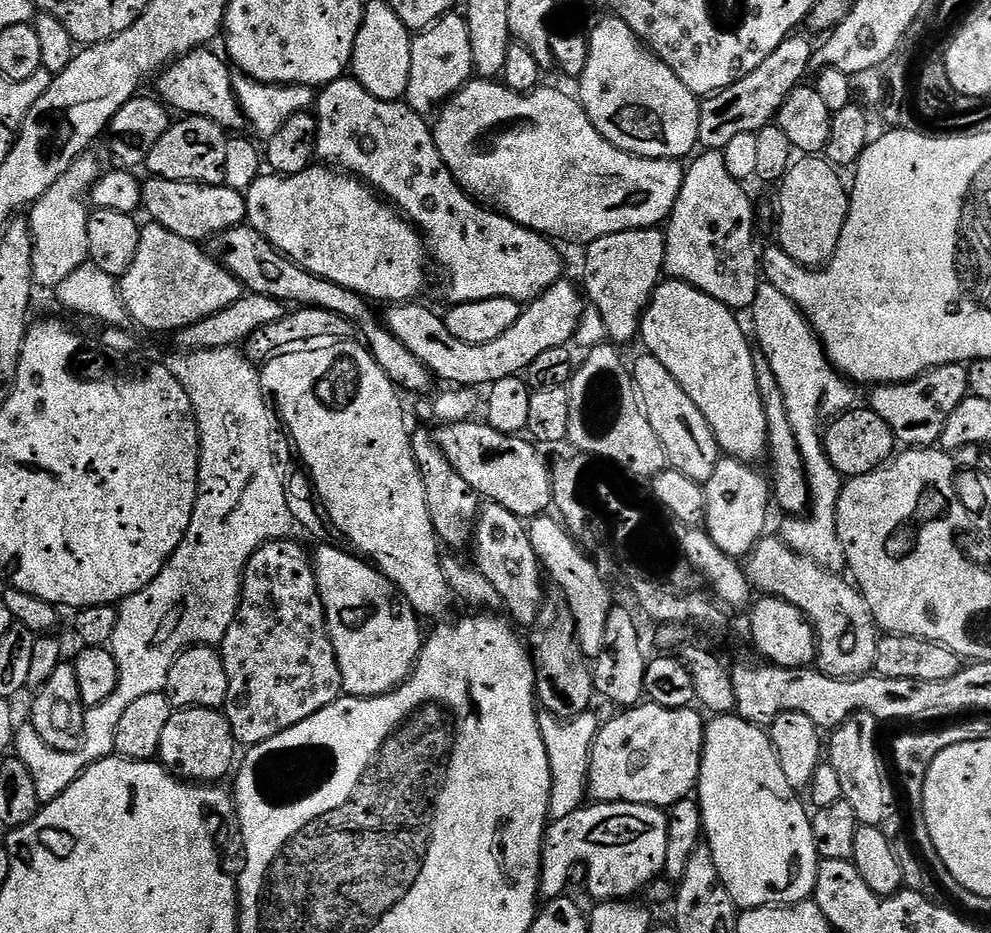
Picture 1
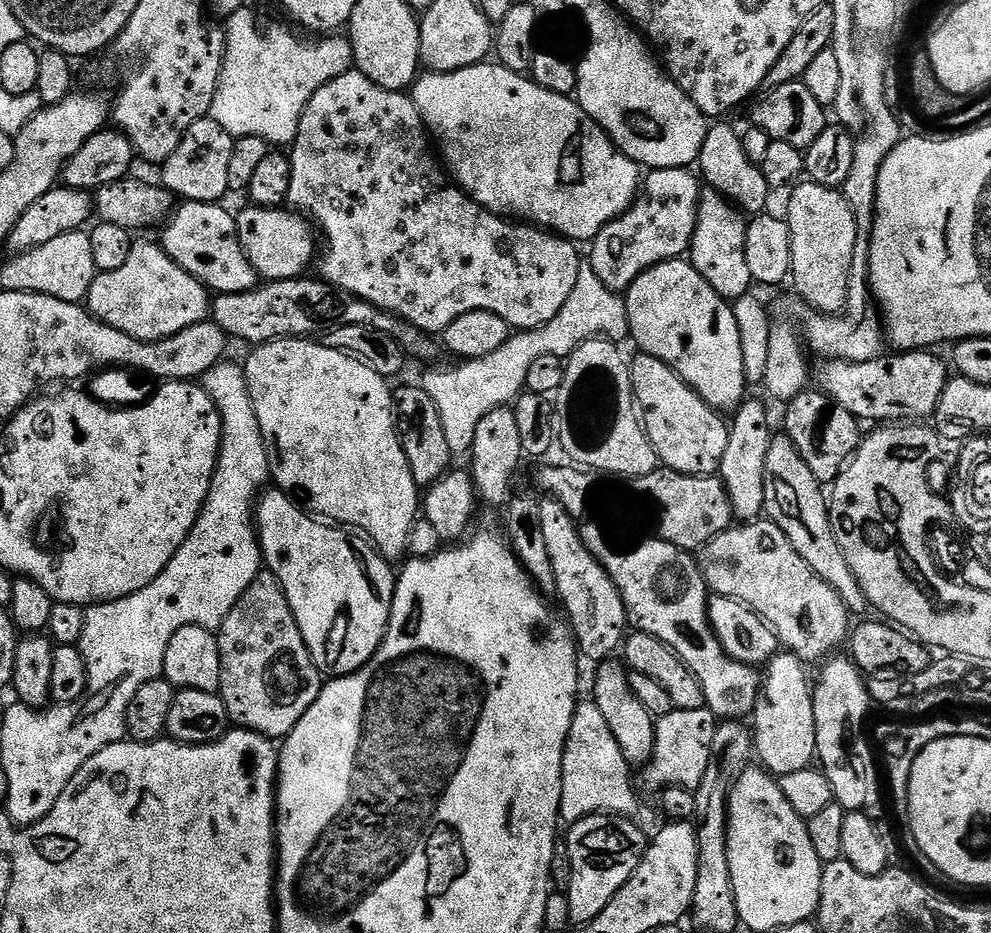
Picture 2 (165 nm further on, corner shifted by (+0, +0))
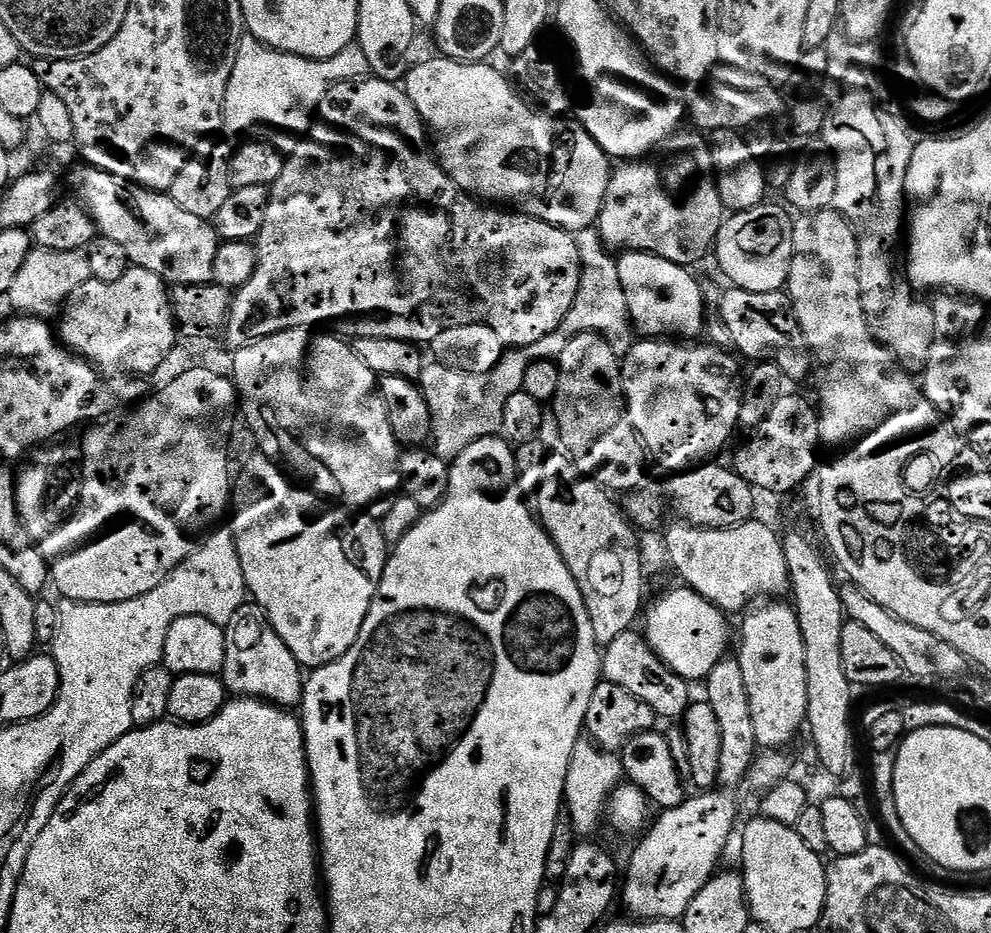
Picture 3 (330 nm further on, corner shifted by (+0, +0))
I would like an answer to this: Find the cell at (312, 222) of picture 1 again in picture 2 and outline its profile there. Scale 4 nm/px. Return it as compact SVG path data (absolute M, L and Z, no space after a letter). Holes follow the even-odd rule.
M284 206L279 208L247 207L242 209L241 212L235 213L236 229L238 230L238 238L242 242L242 250L250 262L250 266L254 266L257 277L261 281L267 282L270 280L295 280L297 276L305 275L311 264L313 267L318 256L318 247L316 248L318 232L310 223L308 217Z

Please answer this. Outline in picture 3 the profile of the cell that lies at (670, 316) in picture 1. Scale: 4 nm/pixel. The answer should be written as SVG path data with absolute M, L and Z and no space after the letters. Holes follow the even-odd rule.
M621 252L616 260L618 282L626 294L633 329L644 338L696 338L704 328L704 289L689 269L649 252Z

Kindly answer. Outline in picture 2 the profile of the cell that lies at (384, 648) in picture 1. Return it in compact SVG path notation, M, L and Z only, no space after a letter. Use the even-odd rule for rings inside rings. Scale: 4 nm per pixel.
M268 490L259 497L254 508L254 527L260 538L263 563L267 571L278 578L298 622L298 630L302 630L302 638L321 673L332 678L349 676L366 666L378 650L390 622L397 577L393 565L371 543L364 542L356 549L343 527L313 520L287 492Z

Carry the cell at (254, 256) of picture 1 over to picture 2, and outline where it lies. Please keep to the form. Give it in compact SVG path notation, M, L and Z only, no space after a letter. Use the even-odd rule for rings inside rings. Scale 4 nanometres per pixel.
M197 200L181 203L162 228L164 253L174 258L174 262L178 262L186 274L198 278L209 293L222 296L248 292L258 284L254 266L250 266L242 250L235 215L231 211L228 213L224 206L220 202L203 204Z

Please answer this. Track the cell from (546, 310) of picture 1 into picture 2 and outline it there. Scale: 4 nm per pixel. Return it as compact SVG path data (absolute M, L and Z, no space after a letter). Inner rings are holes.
M305 274L295 280L270 280L251 288L248 292L238 294L217 295L210 304L210 319L225 336L233 341L245 340L248 346L268 344L271 340L285 338L308 338L312 332L327 334L341 324L357 324L370 326L374 330L382 330L382 334L390 334L409 357L428 356L432 352L432 344L427 335L413 324L407 324L399 316L383 312L370 302L358 298L349 292L341 292L325 280L313 278Z

